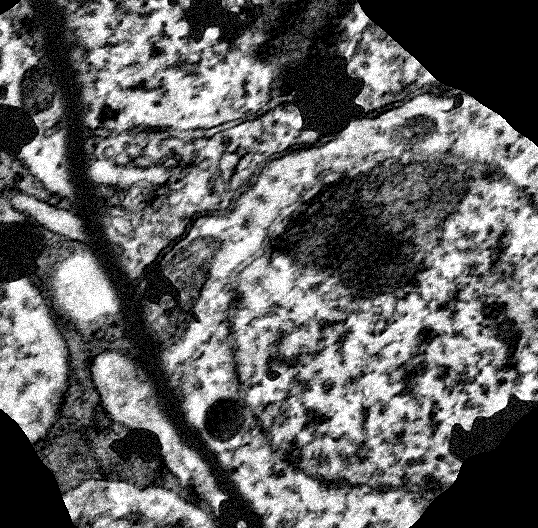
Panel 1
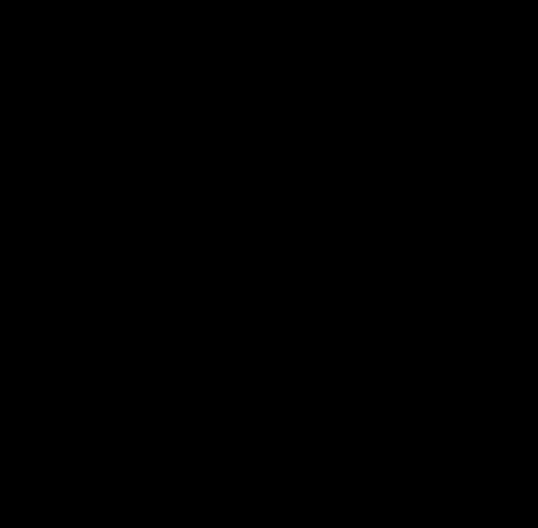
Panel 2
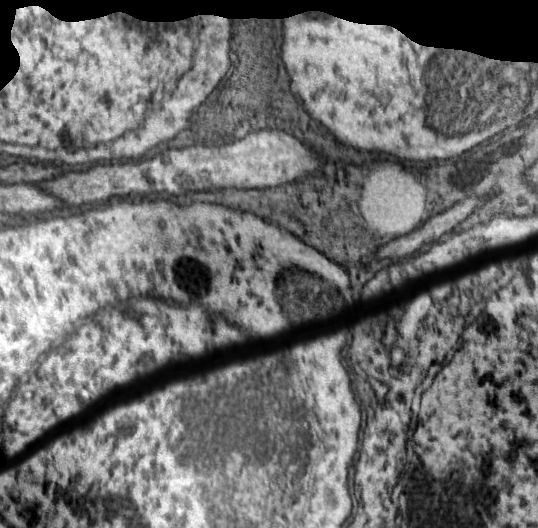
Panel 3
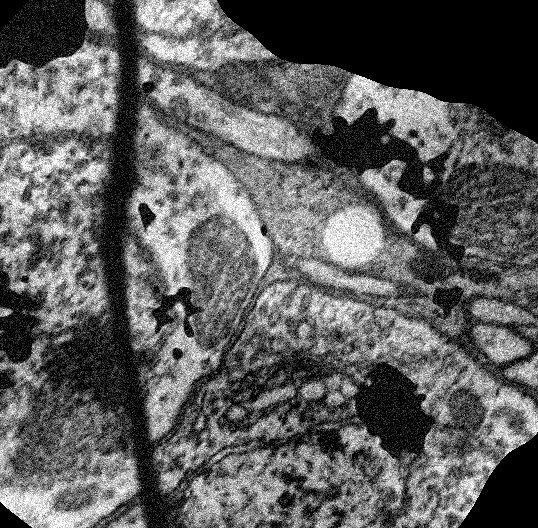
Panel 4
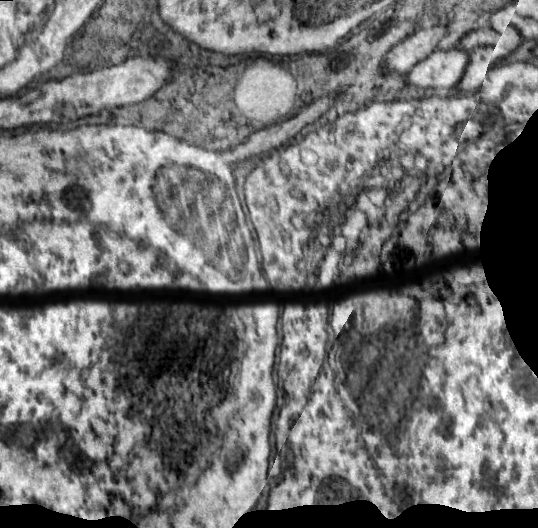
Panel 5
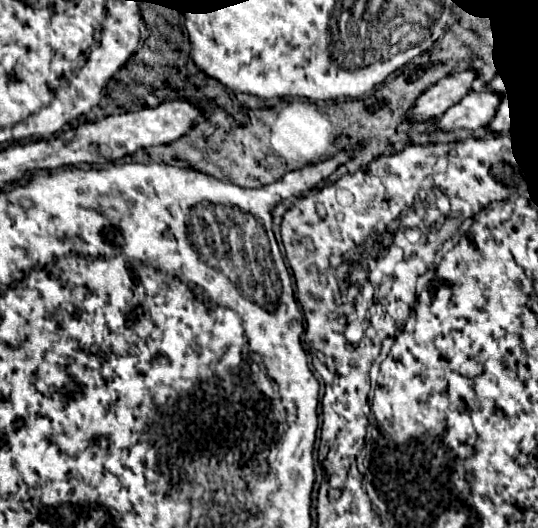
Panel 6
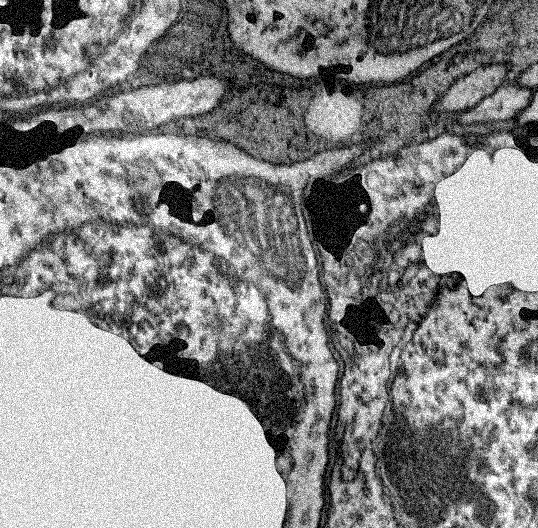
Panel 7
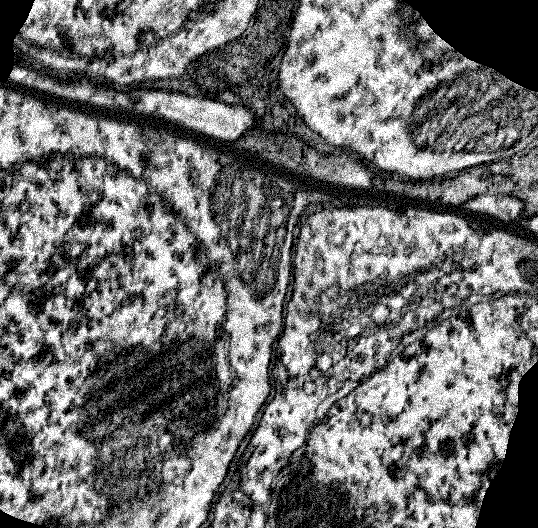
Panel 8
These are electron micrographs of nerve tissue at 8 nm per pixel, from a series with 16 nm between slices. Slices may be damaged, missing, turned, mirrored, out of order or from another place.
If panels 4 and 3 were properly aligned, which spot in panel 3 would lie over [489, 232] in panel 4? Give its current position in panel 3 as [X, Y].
[490, 105]

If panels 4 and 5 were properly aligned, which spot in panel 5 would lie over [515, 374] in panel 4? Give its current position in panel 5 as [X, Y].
[475, 79]

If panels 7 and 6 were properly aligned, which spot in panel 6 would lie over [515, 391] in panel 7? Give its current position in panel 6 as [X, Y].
[497, 399]

